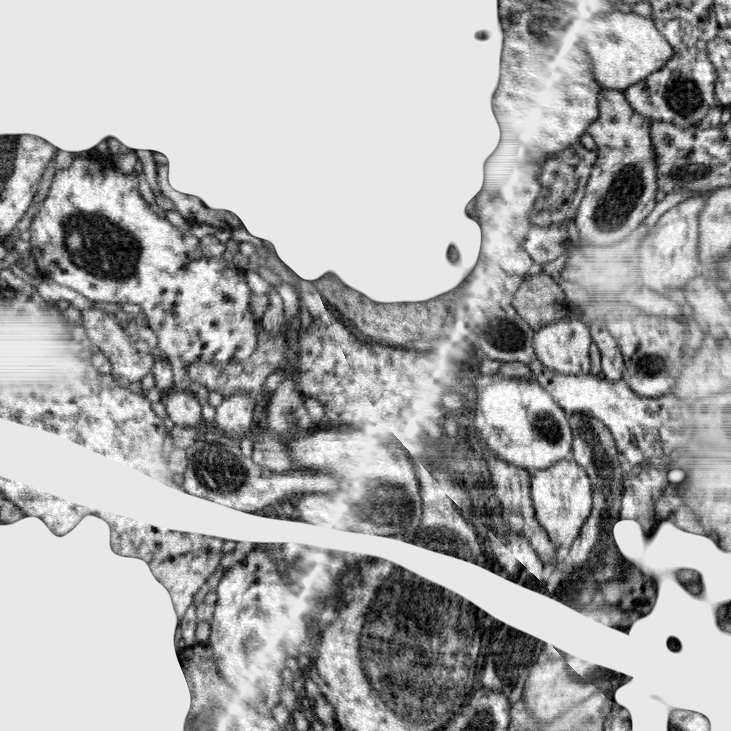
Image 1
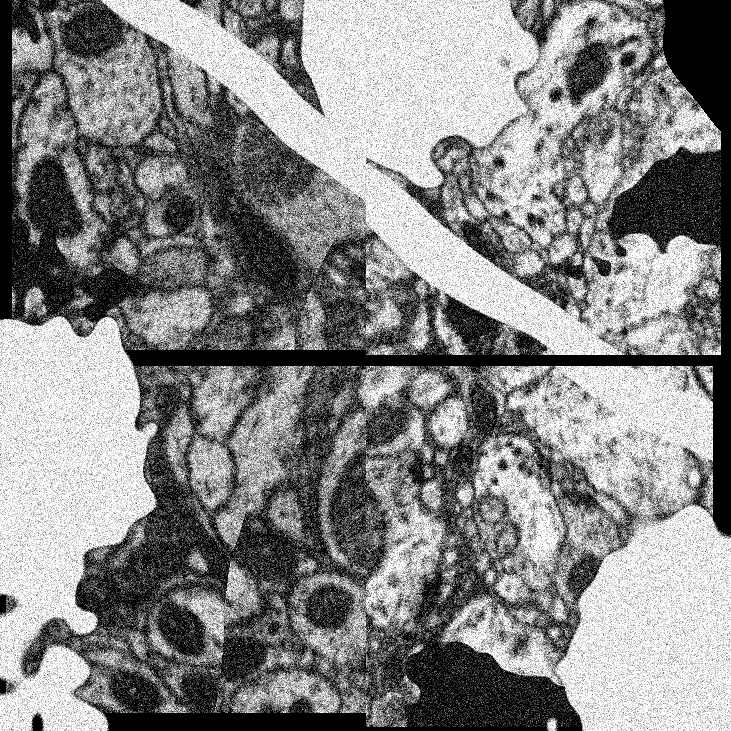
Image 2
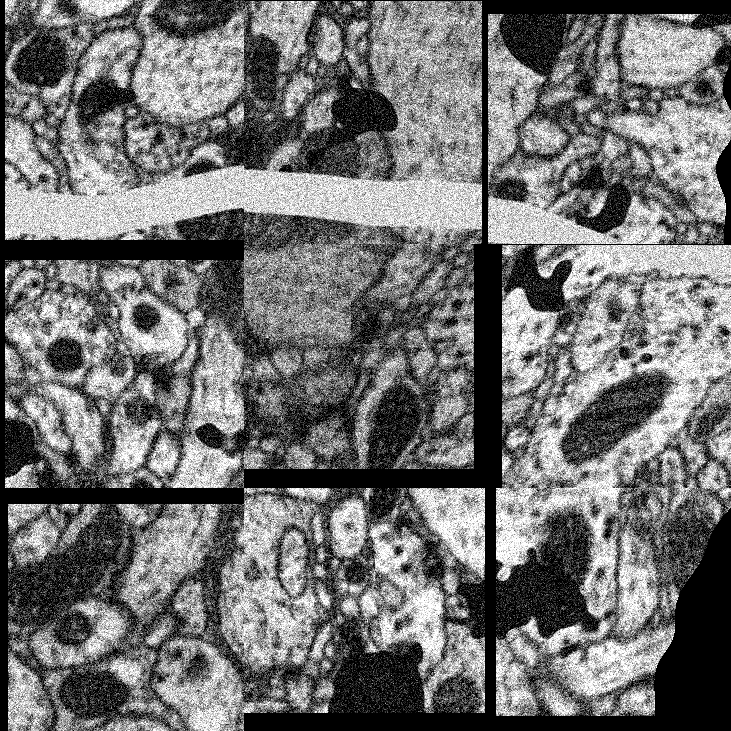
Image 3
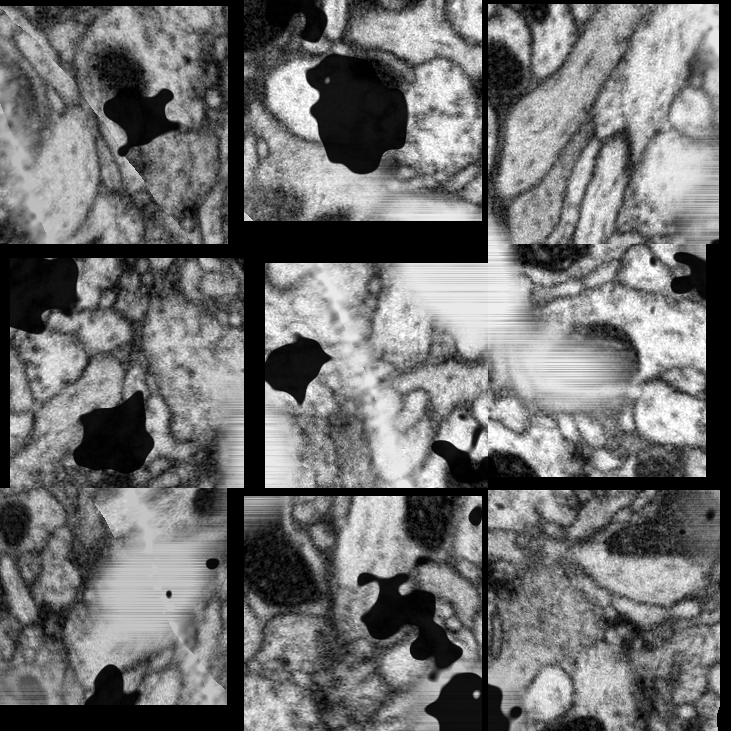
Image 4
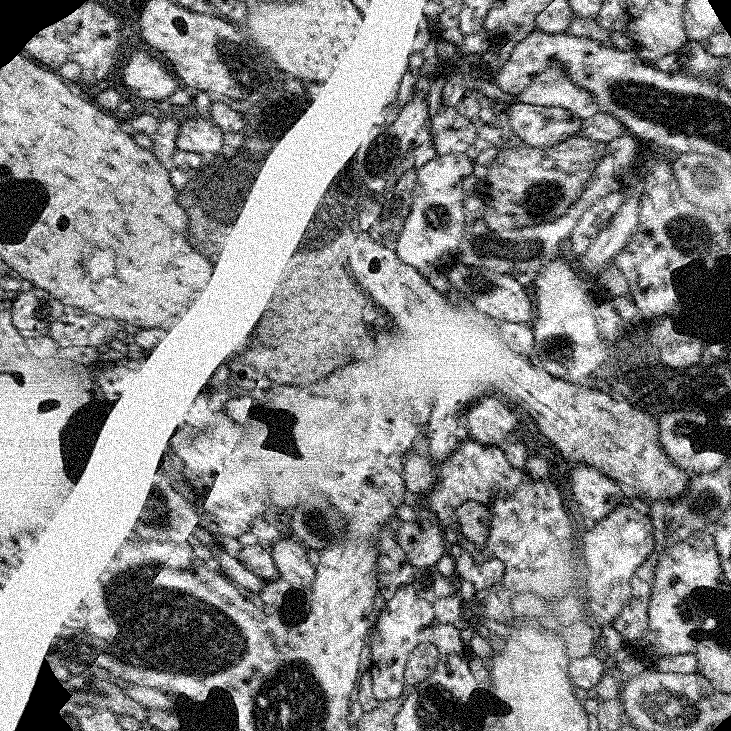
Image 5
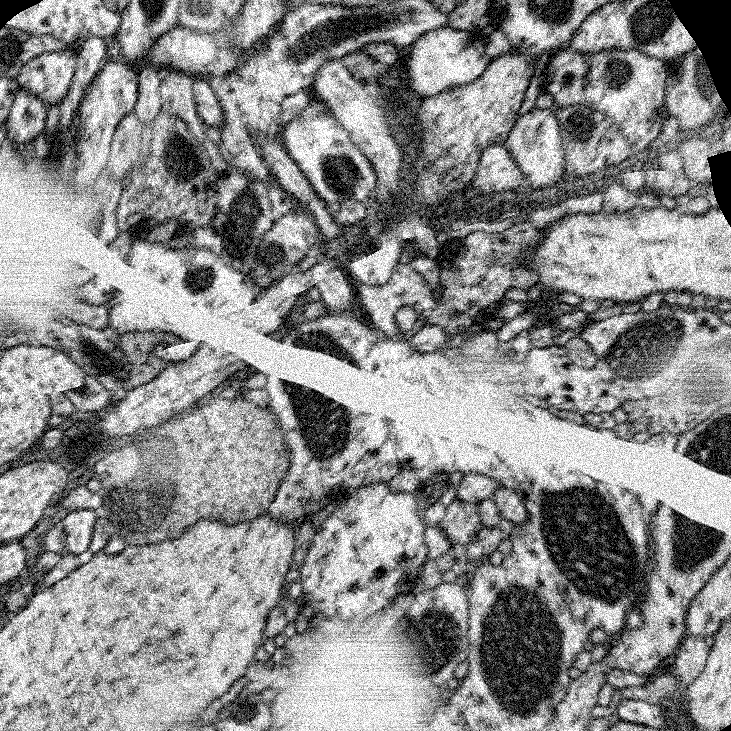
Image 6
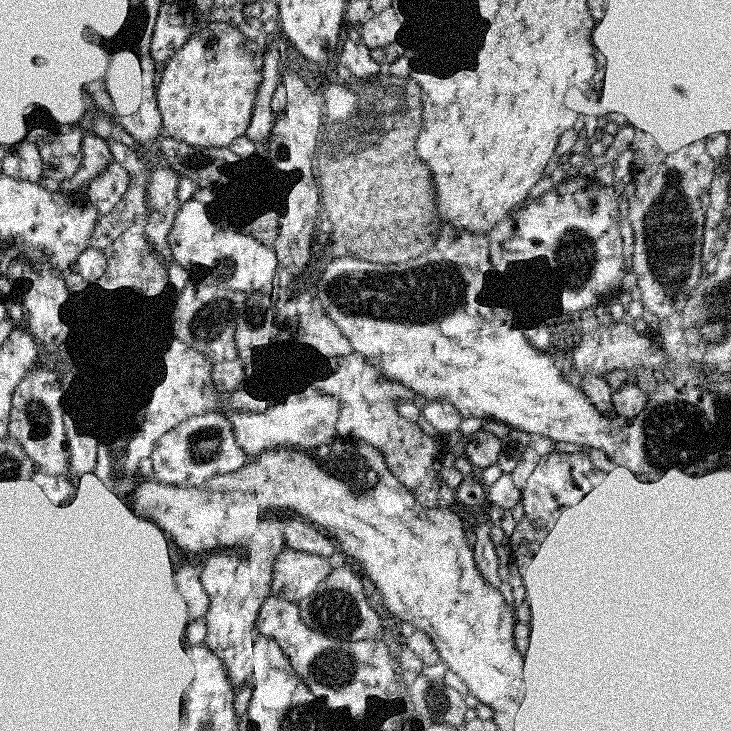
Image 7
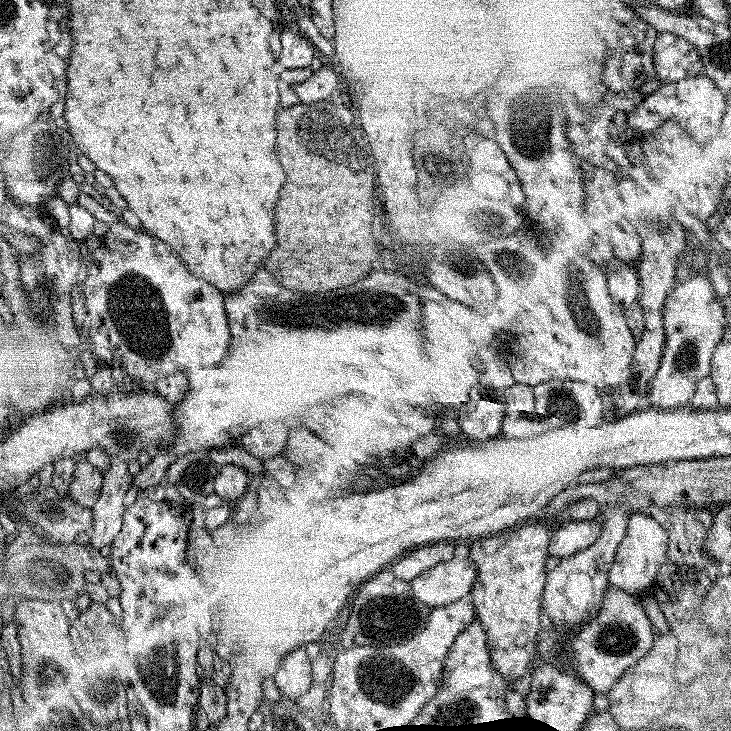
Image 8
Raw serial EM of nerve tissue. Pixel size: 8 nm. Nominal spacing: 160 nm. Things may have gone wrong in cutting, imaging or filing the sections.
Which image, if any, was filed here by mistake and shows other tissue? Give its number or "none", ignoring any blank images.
4

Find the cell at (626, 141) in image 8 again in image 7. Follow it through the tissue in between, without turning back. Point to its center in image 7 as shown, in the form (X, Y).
(133, 205)

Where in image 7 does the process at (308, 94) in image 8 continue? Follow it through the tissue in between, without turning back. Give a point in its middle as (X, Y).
(358, 58)

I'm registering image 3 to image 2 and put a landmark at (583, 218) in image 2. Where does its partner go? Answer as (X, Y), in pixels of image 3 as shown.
(559, 374)

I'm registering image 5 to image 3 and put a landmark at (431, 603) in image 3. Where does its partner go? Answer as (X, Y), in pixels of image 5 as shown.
(393, 683)

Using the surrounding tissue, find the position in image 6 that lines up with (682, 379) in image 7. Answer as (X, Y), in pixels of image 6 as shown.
(544, 581)

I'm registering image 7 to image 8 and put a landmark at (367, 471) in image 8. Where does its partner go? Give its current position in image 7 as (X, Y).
(356, 454)

